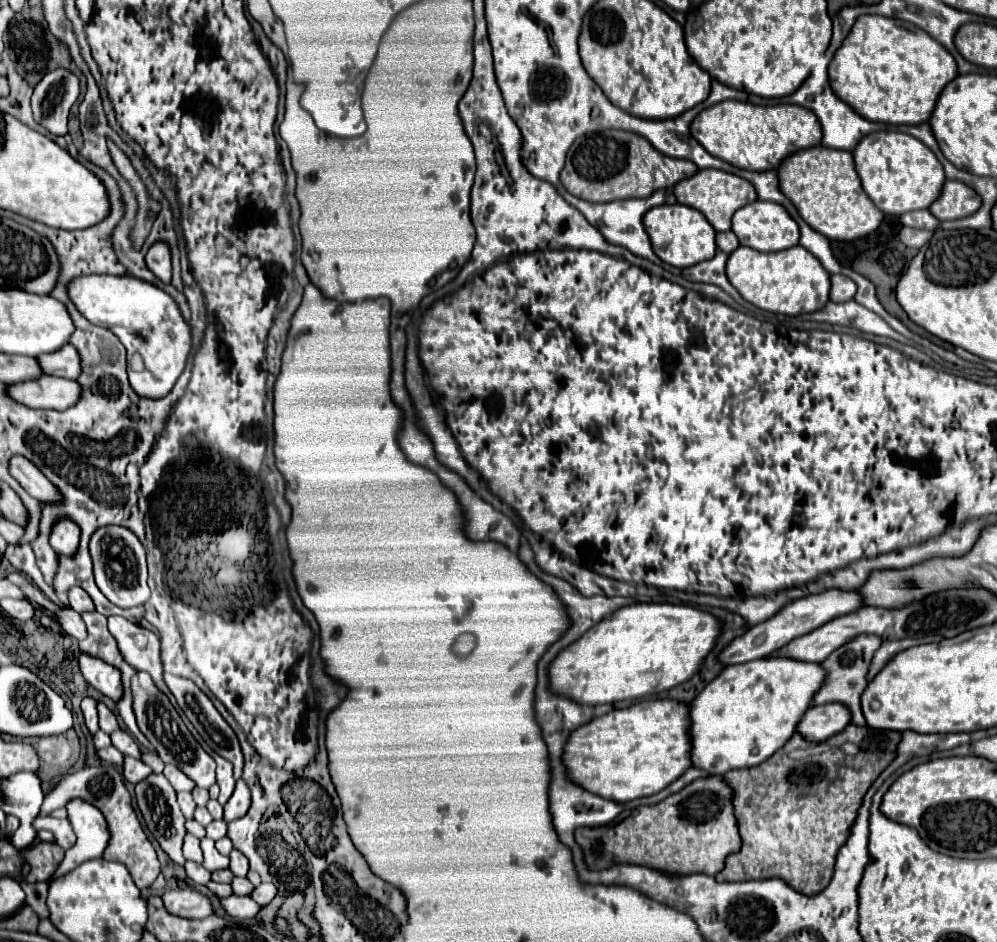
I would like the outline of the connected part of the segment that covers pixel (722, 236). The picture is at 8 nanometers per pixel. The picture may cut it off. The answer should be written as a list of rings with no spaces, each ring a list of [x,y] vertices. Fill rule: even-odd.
[[[732,231],[718,233],[718,235],[716,235],[716,245],[718,245],[718,249],[720,249],[720,251],[724,251],[724,253],[732,253],[734,249],[738,249],[738,247],[740,247],[738,237],[736,237]]]

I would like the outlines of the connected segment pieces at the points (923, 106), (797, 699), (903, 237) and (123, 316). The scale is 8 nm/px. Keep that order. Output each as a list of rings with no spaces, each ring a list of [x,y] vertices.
[[[860,15],[828,67],[834,93],[864,119],[886,125],[926,123],[944,85],[956,75],[958,65],[944,45],[914,23],[882,15]]]
[[[790,657],[754,659],[724,667],[692,701],[692,763],[708,775],[724,775],[730,769],[760,765],[782,749],[810,709],[824,685],[822,663]]]
[[[902,227],[900,231],[900,241],[908,247],[914,247],[914,249],[920,249],[924,243],[928,243],[932,237],[930,231],[926,229],[912,229],[912,227]]]
[[[114,275],[78,277],[76,281],[72,281],[68,291],[70,291],[74,305],[80,309],[80,313],[90,323],[96,323],[104,329],[110,329],[120,339],[120,343],[128,351],[128,363],[132,361],[134,355],[140,355],[144,369],[128,369],[132,389],[142,397],[164,397],[166,393],[170,393],[176,379],[184,371],[188,355],[192,351],[192,327],[184,321],[178,303],[160,287],[156,287],[144,279],[140,281],[138,277],[130,277],[130,275],[122,275],[122,277],[114,277]]]

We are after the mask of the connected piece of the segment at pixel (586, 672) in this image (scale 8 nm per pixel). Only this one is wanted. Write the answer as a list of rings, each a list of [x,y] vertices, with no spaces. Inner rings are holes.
[[[636,603],[628,605],[622,611],[606,617],[598,625],[594,625],[580,641],[572,643],[564,653],[556,657],[550,665],[550,687],[554,693],[564,697],[572,697],[584,705],[600,705],[600,703],[616,703],[624,699],[638,699],[646,695],[656,695],[668,691],[680,683],[690,681],[704,665],[706,657],[718,643],[722,635],[724,621],[714,617],[708,611],[702,611],[692,605],[672,605],[672,603]]]

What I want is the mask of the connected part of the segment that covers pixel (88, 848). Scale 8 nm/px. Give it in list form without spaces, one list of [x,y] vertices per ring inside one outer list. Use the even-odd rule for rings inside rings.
[[[80,799],[68,803],[68,821],[72,823],[78,839],[76,839],[76,845],[66,851],[66,857],[60,863],[54,877],[60,877],[72,871],[76,865],[88,859],[102,857],[110,841],[110,831],[104,815],[90,803],[84,803]]]

